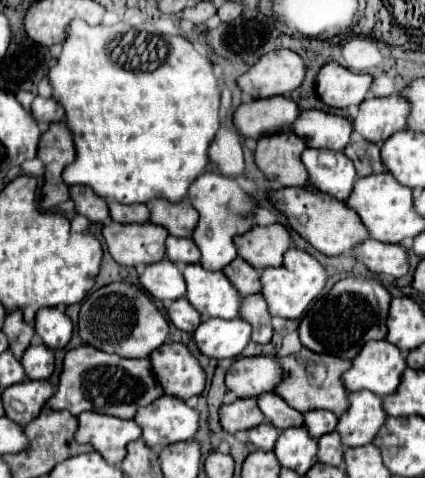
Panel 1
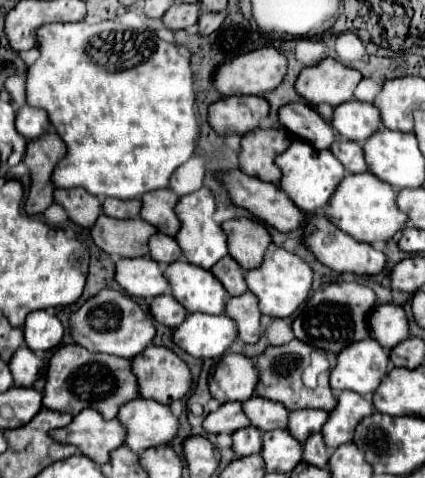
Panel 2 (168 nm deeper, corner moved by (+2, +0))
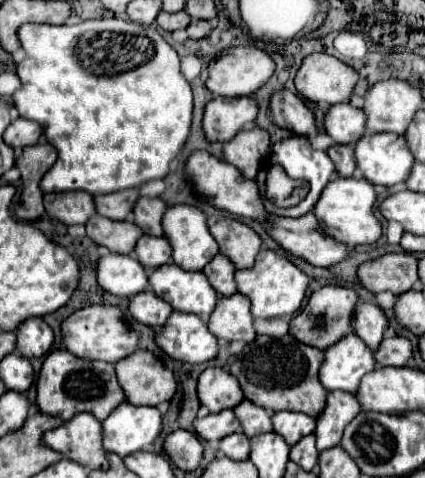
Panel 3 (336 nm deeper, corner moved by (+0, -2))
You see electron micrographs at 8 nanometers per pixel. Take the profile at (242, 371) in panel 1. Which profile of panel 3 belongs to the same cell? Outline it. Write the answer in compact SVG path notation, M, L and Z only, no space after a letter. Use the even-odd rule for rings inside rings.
M209 367L199 375L197 393L201 405L205 405L209 413L233 409L243 399L239 381L235 381L233 375L229 375L225 369L219 367Z

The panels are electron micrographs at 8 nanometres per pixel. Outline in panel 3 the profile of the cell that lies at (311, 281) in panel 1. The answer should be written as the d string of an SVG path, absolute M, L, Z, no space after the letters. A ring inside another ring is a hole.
M263 249L253 269L235 271L235 281L237 281L237 291L251 301L251 315L271 319L279 315L293 315L299 311L309 279L287 257L277 255L271 249Z

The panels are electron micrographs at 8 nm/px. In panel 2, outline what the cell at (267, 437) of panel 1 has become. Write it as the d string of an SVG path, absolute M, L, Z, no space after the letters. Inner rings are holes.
M249 425L249 427L233 433L233 451L239 457L261 453L261 431L257 431L257 427Z

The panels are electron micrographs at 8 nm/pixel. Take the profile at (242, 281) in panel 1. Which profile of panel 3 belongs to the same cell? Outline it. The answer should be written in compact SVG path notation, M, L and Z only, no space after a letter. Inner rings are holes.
M215 255L205 267L203 273L207 277L207 281L211 283L211 287L219 293L219 295L233 295L237 293L237 285L233 279L235 273L235 265L225 257L225 255Z

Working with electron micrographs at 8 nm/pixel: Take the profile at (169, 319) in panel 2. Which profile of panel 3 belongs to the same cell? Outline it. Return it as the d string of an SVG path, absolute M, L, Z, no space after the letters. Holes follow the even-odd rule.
M145 289L143 293L129 297L129 313L135 321L139 321L143 325L161 327L173 313L173 309L171 309L171 305L161 301L151 289Z

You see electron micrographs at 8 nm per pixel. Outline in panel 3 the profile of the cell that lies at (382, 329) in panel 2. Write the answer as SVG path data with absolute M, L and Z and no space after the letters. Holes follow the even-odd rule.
M359 303L359 305L355 305L353 329L355 329L355 335L359 339L363 339L367 347L371 347L375 351L383 339L385 329L387 329L387 319L377 305Z

